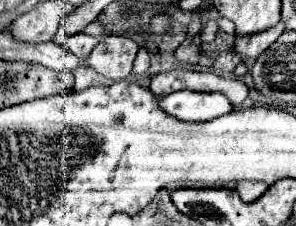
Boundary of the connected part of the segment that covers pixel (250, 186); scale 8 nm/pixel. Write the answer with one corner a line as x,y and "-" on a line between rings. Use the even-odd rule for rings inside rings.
241,181
241,183
237,183
235,189
243,197
245,203
253,203
267,191
267,187
269,187
267,183
259,183
259,181

